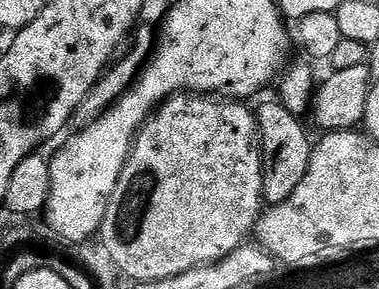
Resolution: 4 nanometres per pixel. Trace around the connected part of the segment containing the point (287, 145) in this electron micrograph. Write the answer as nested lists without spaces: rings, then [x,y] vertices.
[[[278,99],[265,102],[254,110],[254,115],[259,120],[259,142],[263,148],[263,200],[268,206],[280,205],[297,191],[301,179],[305,179],[313,141],[307,138],[307,129],[297,114],[286,109]]]

